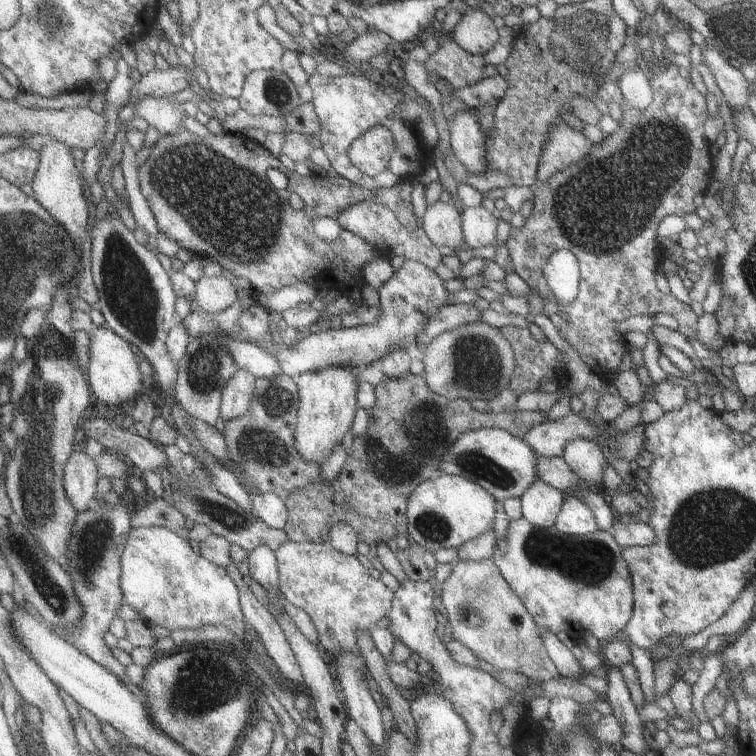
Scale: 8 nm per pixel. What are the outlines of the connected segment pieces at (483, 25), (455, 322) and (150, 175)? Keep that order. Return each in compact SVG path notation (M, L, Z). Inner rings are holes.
M474 9L461 16L453 31L453 40L470 54L486 54L499 41L499 31L490 15Z
M457 303L436 310L424 324L424 328L416 334L416 348L423 351L426 345L439 334L454 330L459 326L476 322L481 312L470 303Z
M185 130L177 135L164 135L156 144L154 144L148 162L139 167L139 178L141 181L141 192L147 199L149 206L152 207L153 214L158 217L157 222L160 222L162 232L164 232L164 234L170 238L170 240L174 240L174 242L179 243L182 247L191 251L195 256L205 257L205 259L214 258L218 260L223 265L225 273L228 273L236 278L246 278L249 280L253 285L253 289L256 294L275 294L276 291L286 288L287 286L294 286L298 284L298 282L305 282L308 284L308 286L315 288L316 291L323 288L326 289L334 287L342 294L347 294L354 288L361 288L365 283L364 281L359 280L363 278L362 266L364 266L368 260L372 260L372 258L380 256L378 253L378 248L374 248L372 244L368 244L368 242L362 240L360 236L356 236L356 234L352 234L352 232L348 232L348 230L343 230L340 232L340 236L338 236L336 240L325 241L319 239L316 234L314 234L314 230L312 230L312 219L310 218L310 212L306 212L306 210L303 208L301 210L296 210L291 206L289 200L292 193L298 194L306 206L311 206L312 214L316 214L316 216L319 216L319 218L330 217L335 219L336 216L338 216L338 214L344 210L344 208L354 206L354 204L358 204L358 202L371 200L372 202L377 202L378 204L383 204L384 206L390 208L390 210L392 210L392 212L396 215L396 218L398 218L398 220L406 228L408 228L408 230L412 230L420 226L420 223L412 210L412 199L410 197L414 182L410 181L409 179L401 180L398 182L398 184L396 184L396 186L392 186L392 188L369 190L366 187L358 186L358 184L352 184L350 180L340 175L336 177L328 177L320 176L314 172L312 172L310 175L300 175L297 172L294 172L290 176L289 187L286 190L281 190L272 184L270 178L266 177L268 170L272 170L272 168L279 168L284 171L286 170L284 164L282 164L278 158L275 158L272 154L270 154L270 152L264 148L264 145L254 142L252 138L248 138L248 136L244 135L242 132L230 132L225 133L224 135L216 135L212 133L210 138L202 138L202 136L199 136L192 131Z

